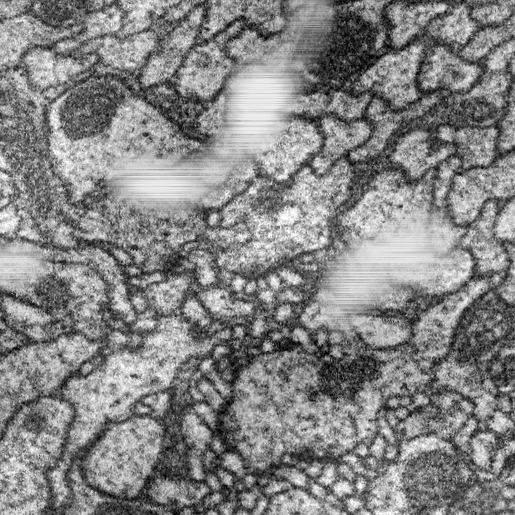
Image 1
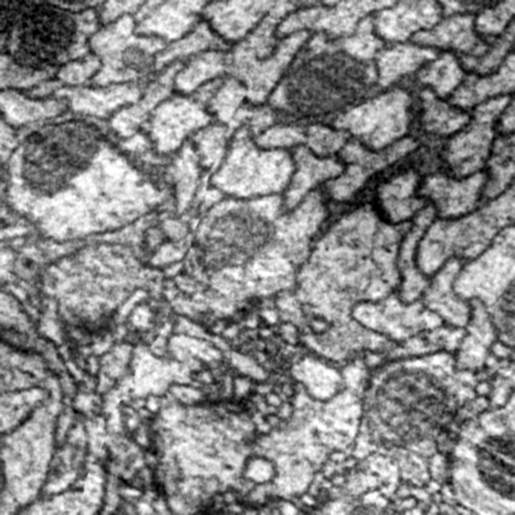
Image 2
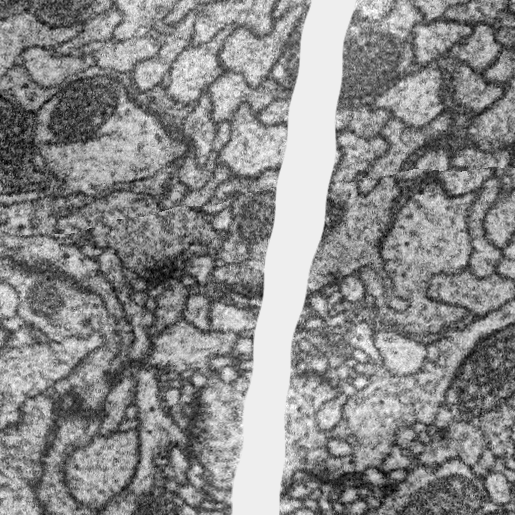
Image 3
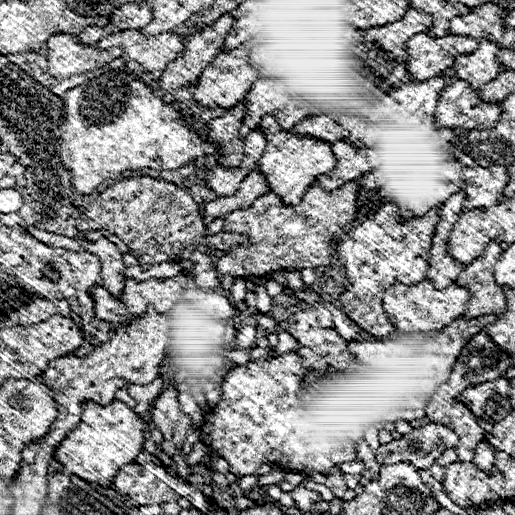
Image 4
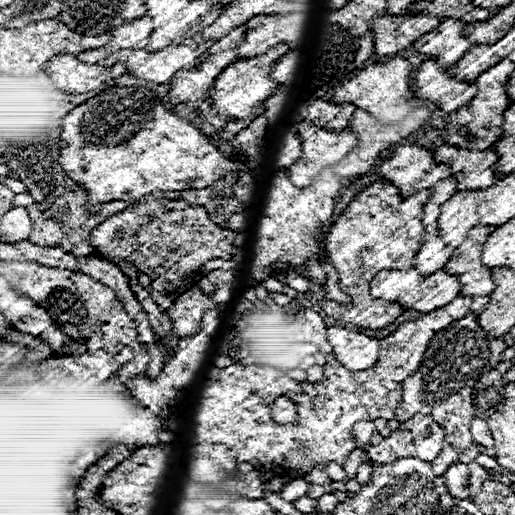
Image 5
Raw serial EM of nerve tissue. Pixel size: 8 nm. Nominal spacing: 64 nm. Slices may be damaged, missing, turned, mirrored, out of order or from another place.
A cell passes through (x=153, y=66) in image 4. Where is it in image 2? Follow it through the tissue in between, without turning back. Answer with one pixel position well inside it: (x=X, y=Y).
(x=101, y=103)

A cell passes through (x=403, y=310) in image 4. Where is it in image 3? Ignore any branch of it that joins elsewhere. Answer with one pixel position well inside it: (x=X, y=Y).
(x=480, y=296)

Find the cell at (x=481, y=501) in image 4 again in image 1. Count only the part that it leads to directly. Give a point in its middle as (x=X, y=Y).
(x=484, y=444)

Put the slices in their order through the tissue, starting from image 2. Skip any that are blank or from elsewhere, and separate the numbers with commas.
2, 3, 5, 1, 4

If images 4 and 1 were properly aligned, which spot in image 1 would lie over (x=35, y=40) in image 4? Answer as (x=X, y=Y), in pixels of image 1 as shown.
(x=7, y=61)

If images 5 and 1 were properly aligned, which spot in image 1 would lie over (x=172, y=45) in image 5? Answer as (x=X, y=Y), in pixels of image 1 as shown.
(x=144, y=26)

